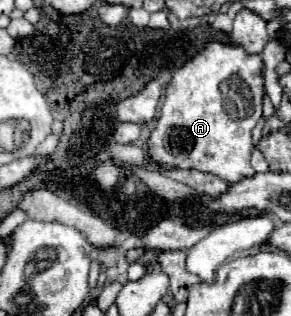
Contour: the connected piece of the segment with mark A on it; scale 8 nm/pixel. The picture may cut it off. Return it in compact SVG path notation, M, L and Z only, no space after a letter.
M210 42L190 62L178 68L166 86L166 98L154 132L146 142L148 160L164 168L194 168L214 174L226 182L238 182L250 168L250 154L254 150L252 128L262 116L262 58L244 52L240 46Z

